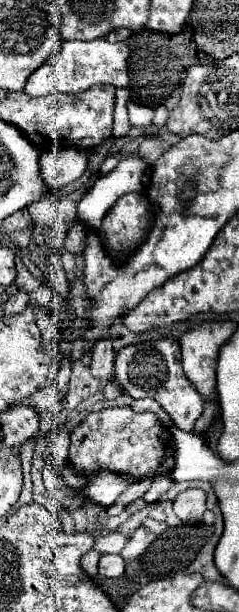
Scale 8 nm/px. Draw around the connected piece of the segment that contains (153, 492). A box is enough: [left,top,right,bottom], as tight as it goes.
[143,473,173,503]

